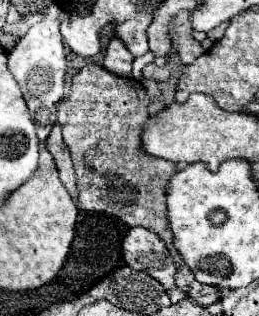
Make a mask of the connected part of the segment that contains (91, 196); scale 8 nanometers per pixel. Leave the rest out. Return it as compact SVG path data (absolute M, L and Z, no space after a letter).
M85 65L75 77L71 85L71 93L59 103L57 111L57 123L63 127L63 139L71 151L71 159L75 165L75 175L77 175L77 189L79 189L79 199L77 207L83 211L95 211L95 213L109 213L119 217L125 225L135 227L143 225L157 233L163 241L171 241L171 249L175 249L173 241L175 235L171 235L171 227L167 221L167 181L171 175L175 175L175 163L165 161L153 155L147 155L143 151L143 125L149 119L147 113L147 93L145 87L127 77L119 77L109 73L107 69L99 65Z

